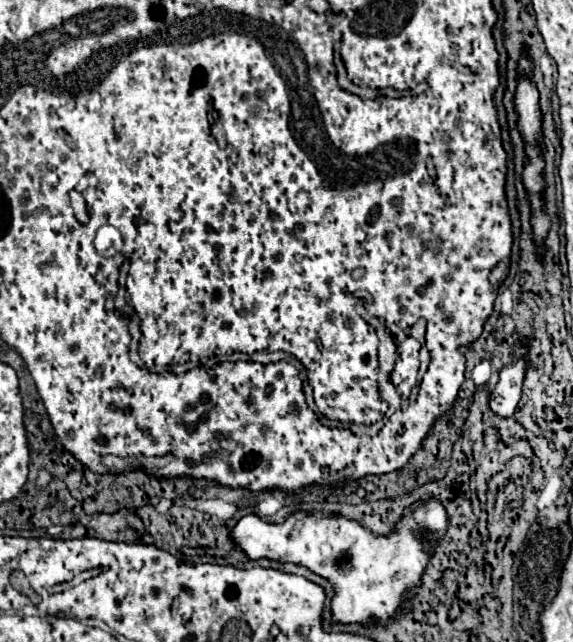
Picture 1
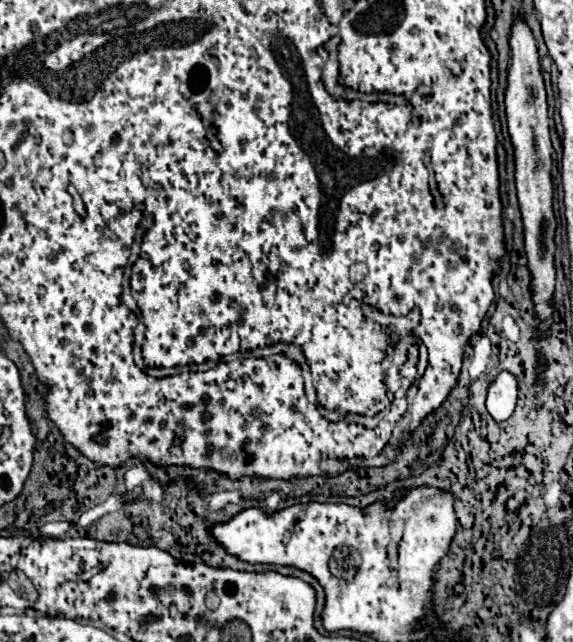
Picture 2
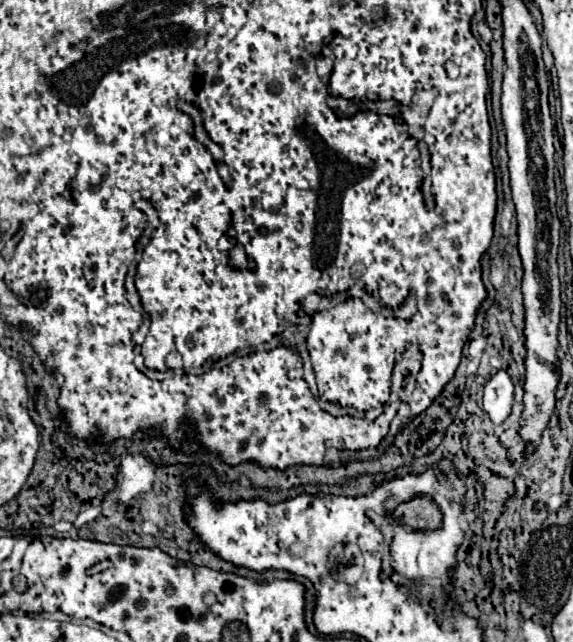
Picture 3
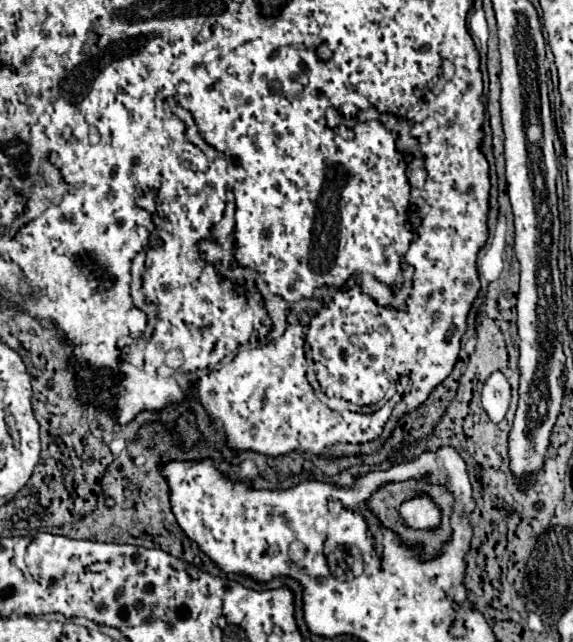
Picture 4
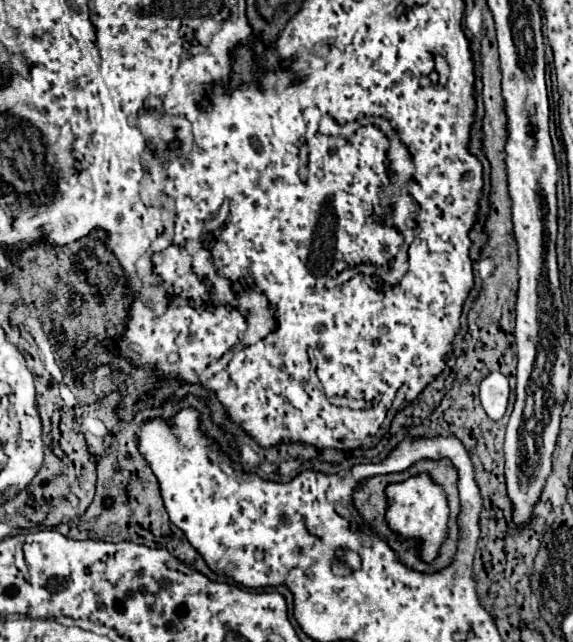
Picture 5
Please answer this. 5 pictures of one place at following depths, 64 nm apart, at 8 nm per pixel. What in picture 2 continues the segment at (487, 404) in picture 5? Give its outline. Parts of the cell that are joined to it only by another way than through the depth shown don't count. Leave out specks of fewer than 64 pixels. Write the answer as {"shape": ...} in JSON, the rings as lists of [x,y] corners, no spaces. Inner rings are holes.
{"shape":[[[500,372],[496,380],[488,386],[488,396],[486,396],[486,410],[496,422],[504,422],[512,416],[514,406],[516,406],[516,396],[518,396],[518,382],[516,376],[510,372]]]}

